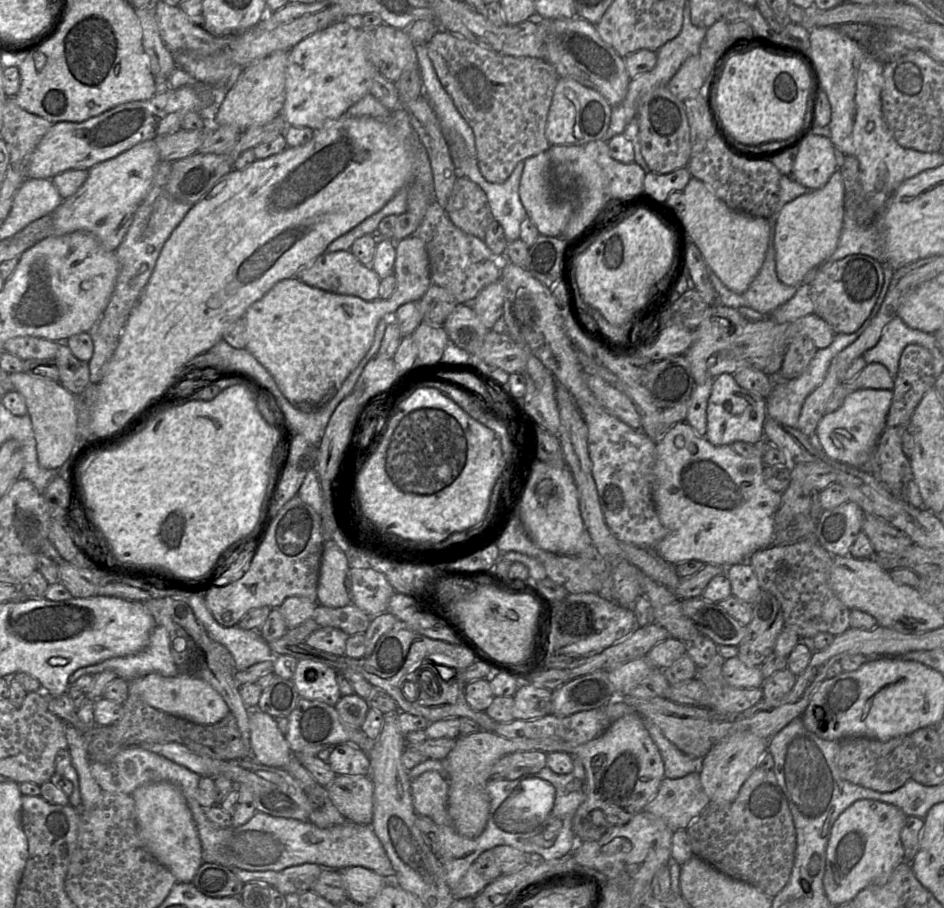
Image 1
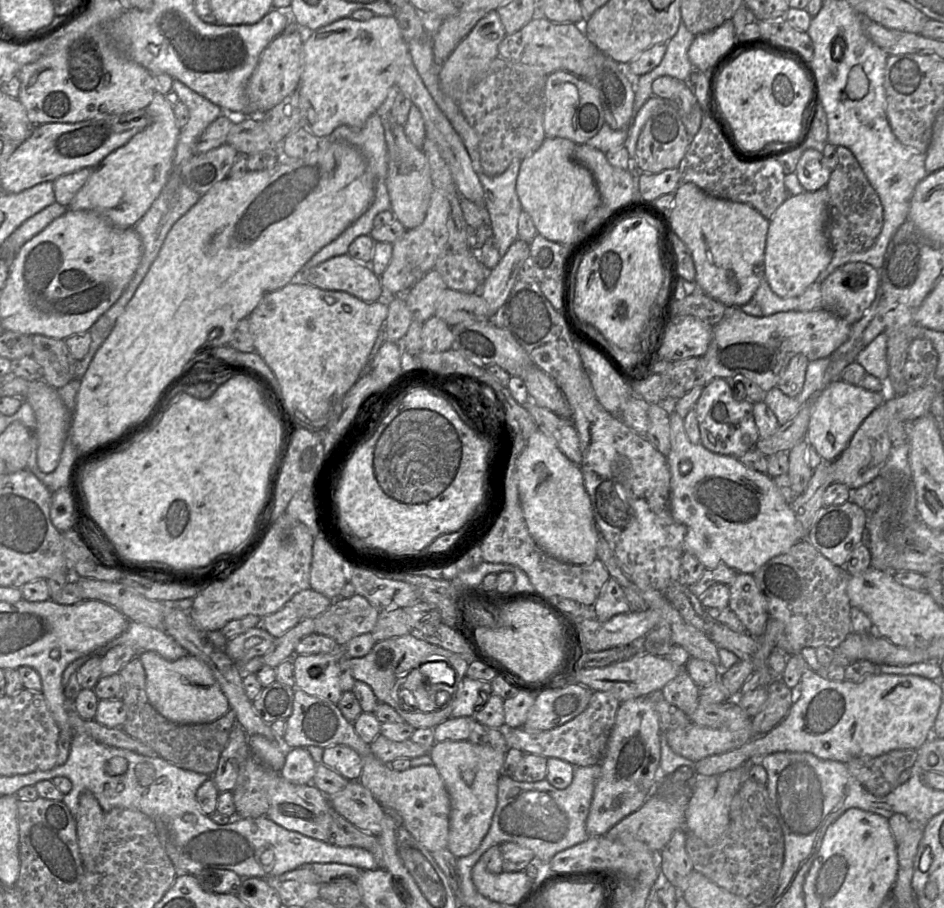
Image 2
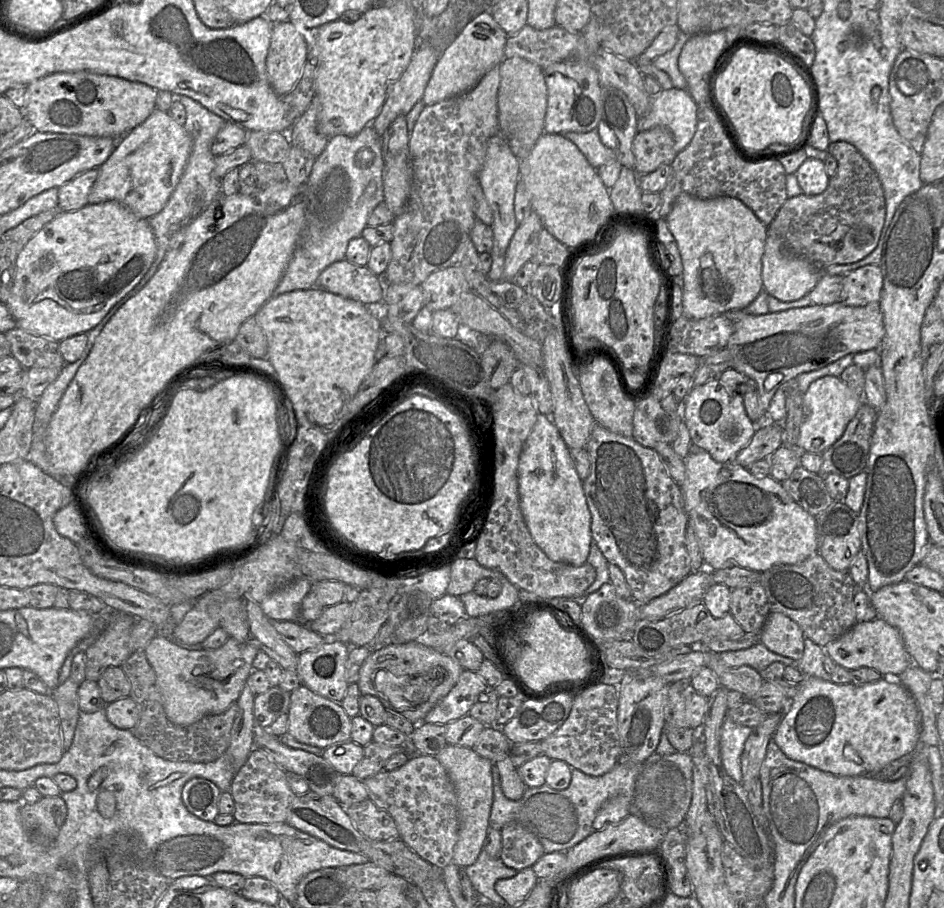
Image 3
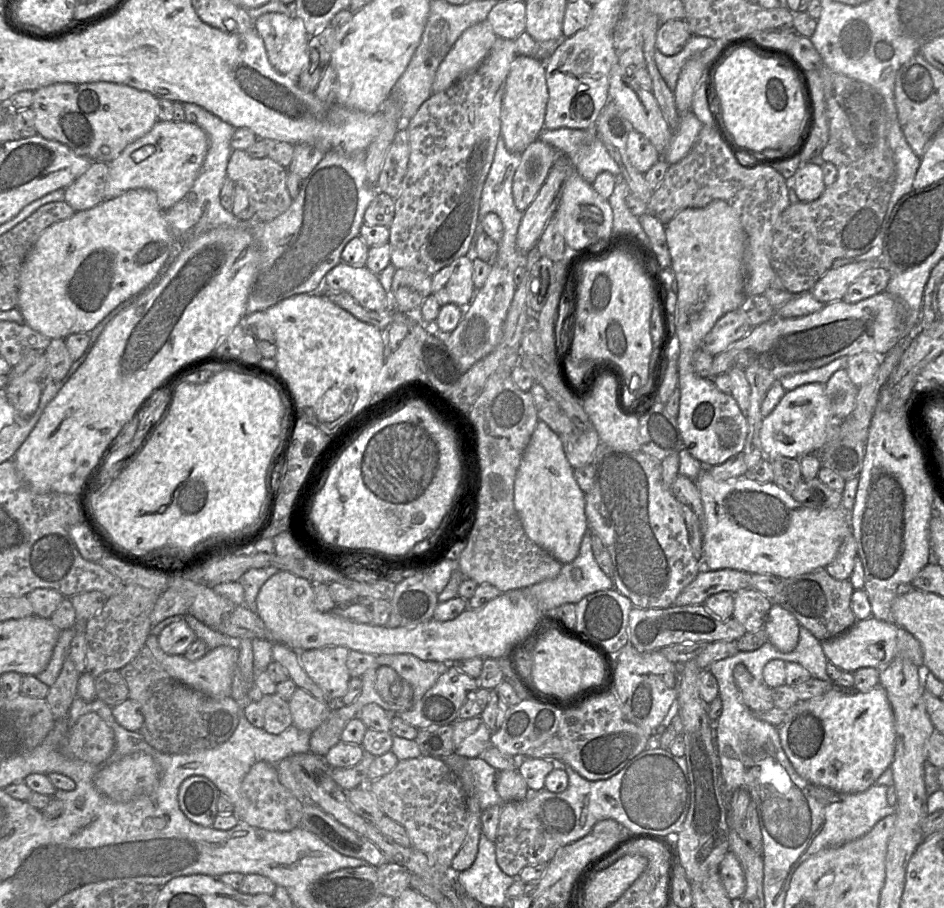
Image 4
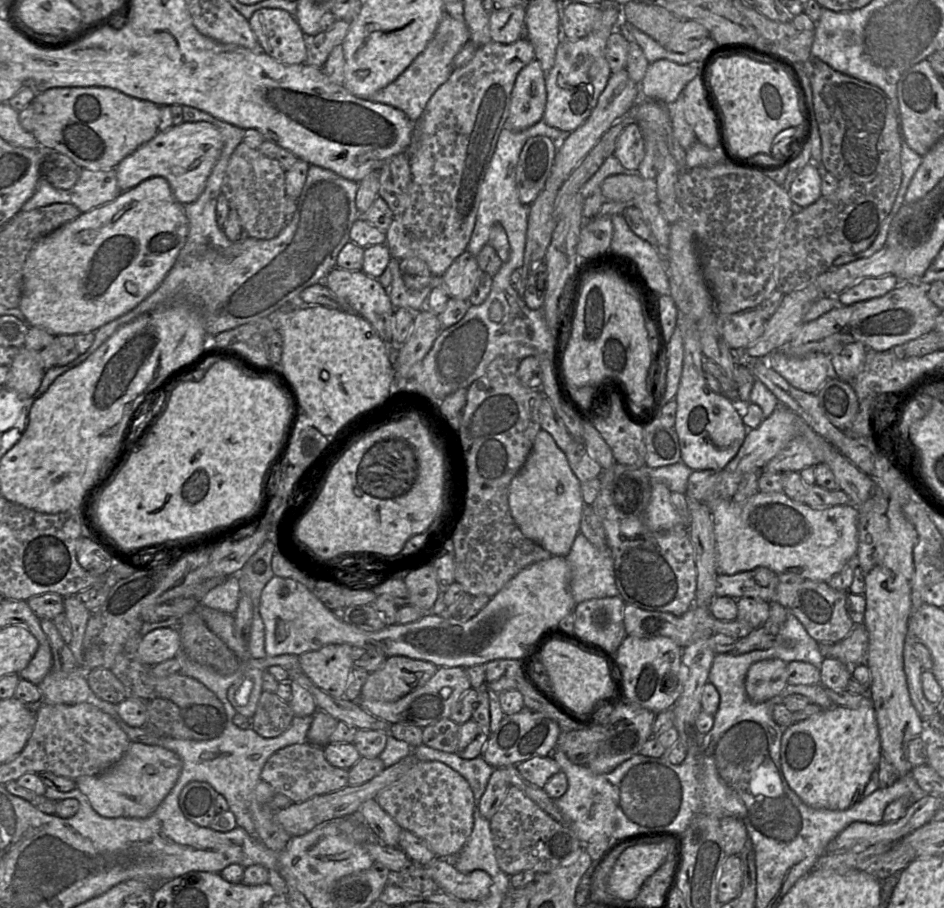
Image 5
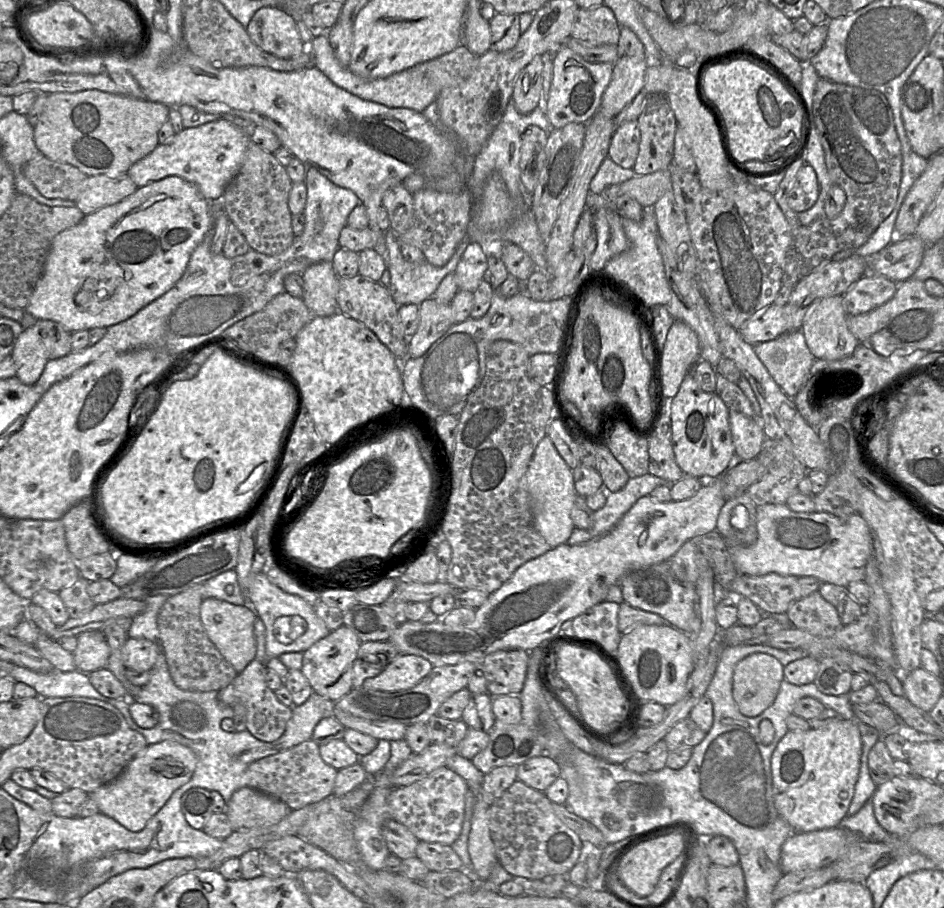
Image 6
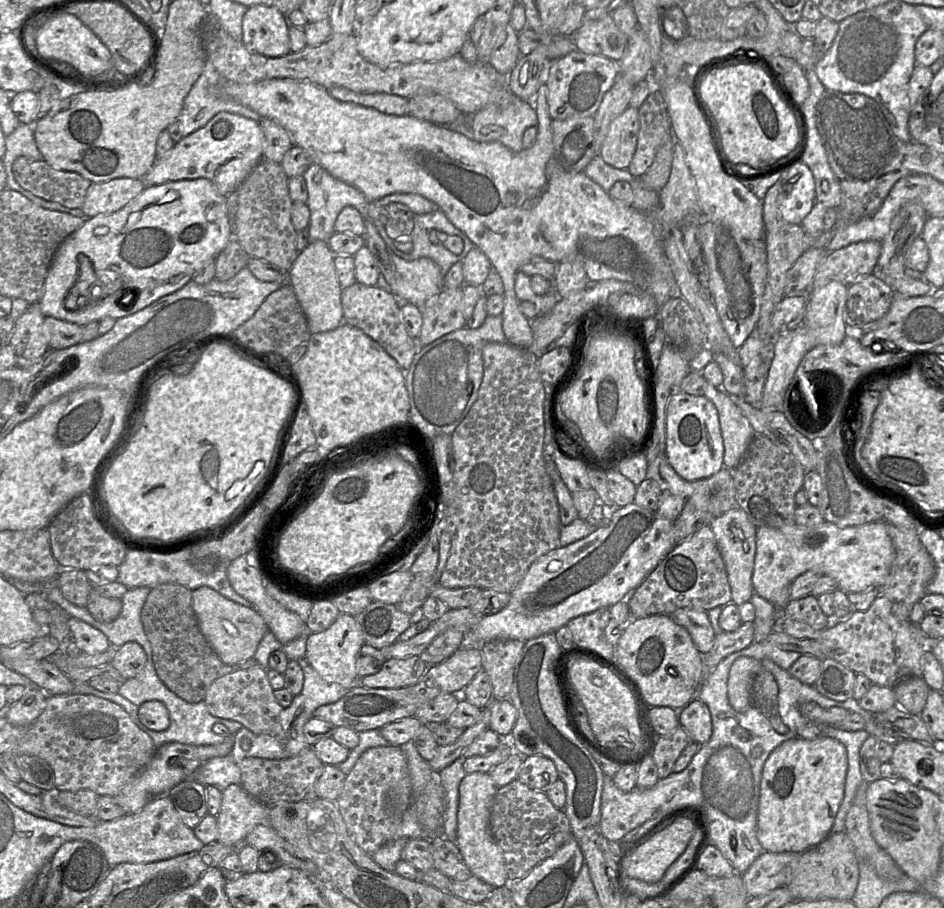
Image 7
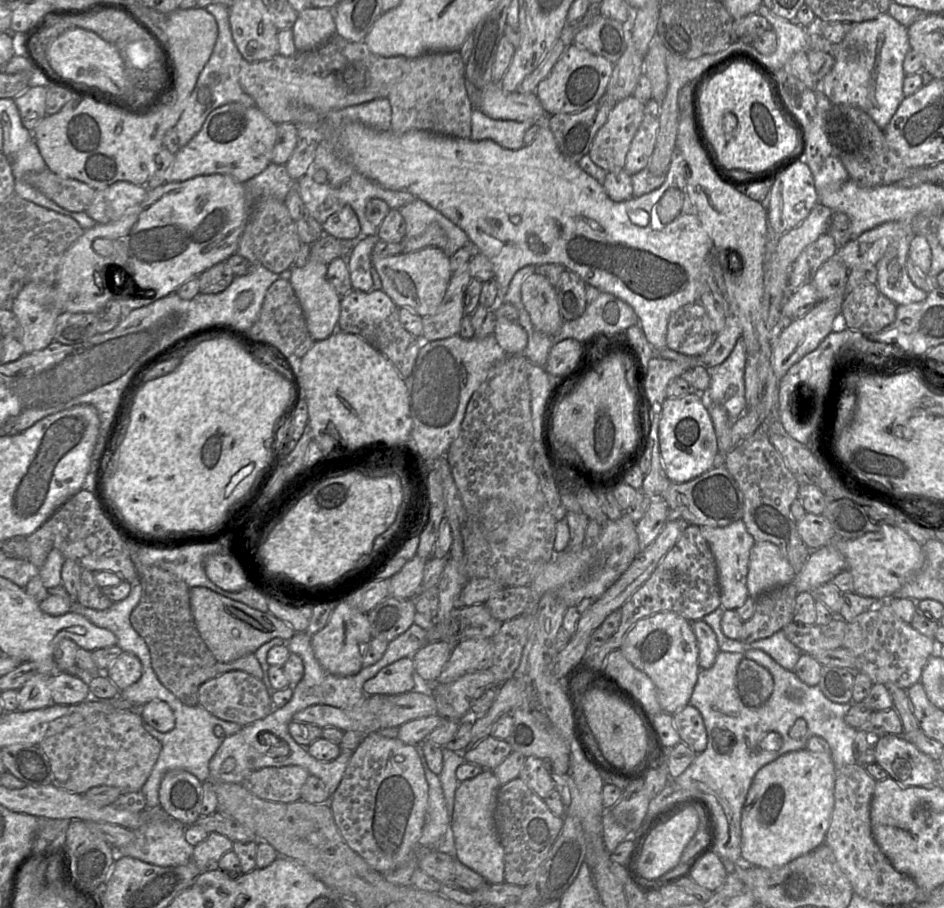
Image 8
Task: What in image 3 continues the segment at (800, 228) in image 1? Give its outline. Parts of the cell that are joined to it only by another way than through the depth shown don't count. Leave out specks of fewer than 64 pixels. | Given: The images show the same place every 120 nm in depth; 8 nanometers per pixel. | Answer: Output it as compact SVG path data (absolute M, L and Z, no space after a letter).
M769 232L762 256L763 289L783 302L799 300L816 286L823 276L820 270L807 260L789 255L782 248L782 239Z

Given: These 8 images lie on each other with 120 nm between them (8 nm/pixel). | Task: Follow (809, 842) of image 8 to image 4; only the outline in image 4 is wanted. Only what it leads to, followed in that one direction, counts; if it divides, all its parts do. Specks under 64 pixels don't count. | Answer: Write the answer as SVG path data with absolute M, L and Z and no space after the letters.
M880 684L875 686L867 693L862 693L849 689L841 689L840 687L834 687L829 692L821 696L800 702L800 706L797 711L788 721L778 727L778 730L782 748L789 761L791 762L792 766L794 767L795 771L807 781L816 785L828 787L837 792L852 794L860 793L867 790L872 785L874 785L877 779L881 776L881 774L890 767L894 759L896 743L894 714L890 702L888 700L886 691Z

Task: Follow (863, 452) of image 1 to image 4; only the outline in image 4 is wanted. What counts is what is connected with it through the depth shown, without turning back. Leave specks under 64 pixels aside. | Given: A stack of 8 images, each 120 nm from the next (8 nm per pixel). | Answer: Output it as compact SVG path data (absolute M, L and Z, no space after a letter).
M809 383L786 392L772 413L763 419L760 429L760 441L764 456L768 460L773 460L780 456L800 459L808 454L819 455L818 452L827 444L827 427L832 419L833 416L825 394L825 384Z

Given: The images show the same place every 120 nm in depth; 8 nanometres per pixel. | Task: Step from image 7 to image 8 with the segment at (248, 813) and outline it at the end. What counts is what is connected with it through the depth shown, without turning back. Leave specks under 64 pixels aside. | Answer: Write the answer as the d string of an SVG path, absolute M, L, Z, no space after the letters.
M210 833L208 837L194 847L192 862L201 870L209 871L217 868L217 863L221 857L229 851L232 851L233 842L227 837Z

